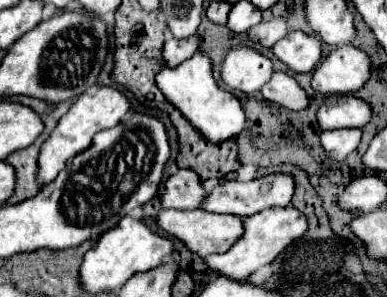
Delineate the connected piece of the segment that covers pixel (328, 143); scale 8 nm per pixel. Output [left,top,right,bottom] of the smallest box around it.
[321,129,361,161]

